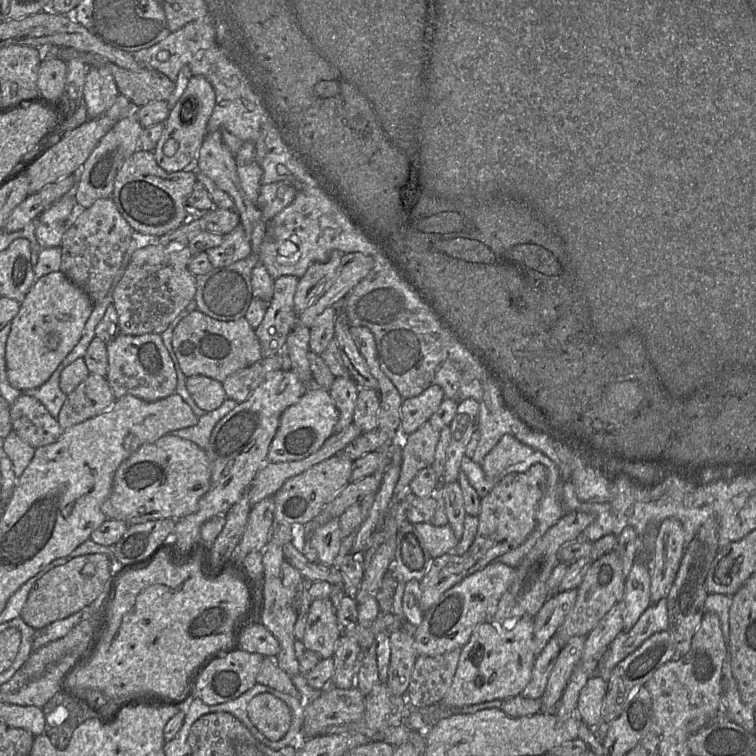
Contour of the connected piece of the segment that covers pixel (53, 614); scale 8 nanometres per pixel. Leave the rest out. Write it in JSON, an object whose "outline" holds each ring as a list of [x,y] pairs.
{"outline":[[[87,554],[51,569],[31,589],[21,612],[22,619],[30,627],[40,630],[89,606],[96,606],[105,592],[114,565],[105,554]]]}

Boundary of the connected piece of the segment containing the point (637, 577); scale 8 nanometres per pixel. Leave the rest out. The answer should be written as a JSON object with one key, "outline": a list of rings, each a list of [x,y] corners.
{"outline":[[[635,560],[628,576],[625,578],[624,591],[622,599],[624,602],[624,610],[622,612],[623,631],[631,630],[645,610],[651,605],[650,600],[650,575],[645,564]]]}

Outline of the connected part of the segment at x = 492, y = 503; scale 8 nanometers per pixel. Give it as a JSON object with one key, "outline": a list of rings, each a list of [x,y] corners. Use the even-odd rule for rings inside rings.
{"outline":[[[534,464],[522,473],[509,473],[481,498],[478,528],[473,543],[463,554],[444,554],[432,560],[429,570],[420,581],[419,605],[427,612],[451,587],[467,576],[496,561],[501,555],[521,544],[535,529],[536,513],[543,497],[547,468]]]}

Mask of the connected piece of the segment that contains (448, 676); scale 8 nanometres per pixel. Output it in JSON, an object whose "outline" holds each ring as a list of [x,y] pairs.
{"outline":[[[458,648],[437,656],[417,656],[406,693],[411,707],[441,703],[452,684],[460,654],[461,648]]]}

